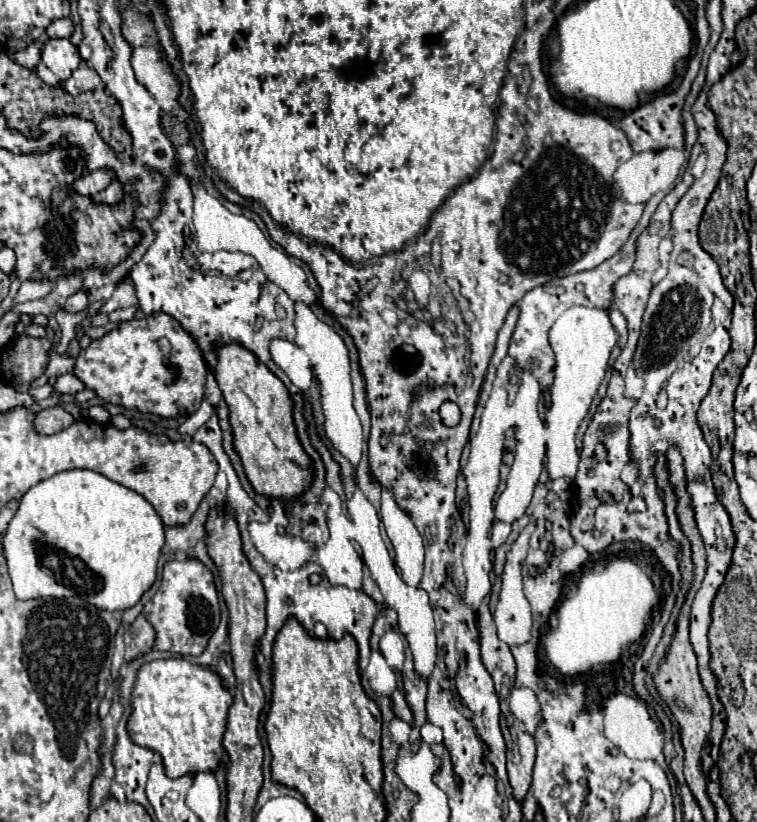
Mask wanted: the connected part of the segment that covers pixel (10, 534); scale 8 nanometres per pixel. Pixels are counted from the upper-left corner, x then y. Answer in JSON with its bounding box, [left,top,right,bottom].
[2,470,164,612]

